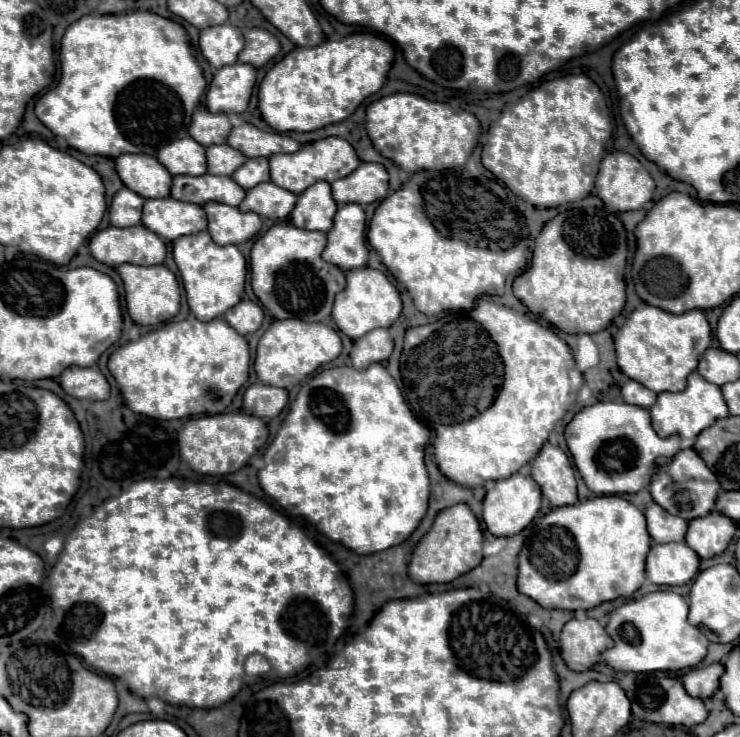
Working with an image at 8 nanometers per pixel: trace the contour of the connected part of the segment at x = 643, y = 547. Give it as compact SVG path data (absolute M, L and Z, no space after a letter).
M594 496L574 506L560 506L536 520L528 540L528 552L520 552L518 556L518 590L542 608L590 610L602 602L632 596L642 586L650 546L652 538L646 530L644 514L622 496Z

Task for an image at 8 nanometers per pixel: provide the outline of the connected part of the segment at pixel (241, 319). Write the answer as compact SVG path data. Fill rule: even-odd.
M242 300L238 302L234 308L230 308L226 314L224 314L226 322L238 332L238 334L250 334L250 332L256 332L260 326L262 326L262 320L264 320L264 310L252 302L252 300Z

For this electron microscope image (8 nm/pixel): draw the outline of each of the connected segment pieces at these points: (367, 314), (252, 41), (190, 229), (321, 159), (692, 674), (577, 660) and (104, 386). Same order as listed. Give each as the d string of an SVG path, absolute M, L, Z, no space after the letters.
M358 268L358 270L348 270L346 272L346 290L342 290L334 302L334 310L332 310L332 318L336 322L336 326L350 336L352 340L368 334L370 330L378 328L378 326L392 326L400 312L402 312L402 300L400 300L400 292L396 290L396 286L380 272L374 268Z
M250 28L246 30L244 38L246 38L246 46L238 54L238 60L244 64L252 64L260 68L280 52L278 38L264 28Z
M172 196L160 200L146 200L142 212L142 224L156 232L160 238L176 240L186 234L206 230L206 212L192 202L180 202Z
M330 136L322 138L310 144L304 144L298 152L294 154L274 154L270 156L270 178L274 184L278 184L284 190L290 190L294 194L304 192L308 186L314 182L334 182L338 178L344 178L346 174L352 174L360 166L360 158L352 144L344 138Z
M710 664L704 668L692 668L682 676L682 684L686 686L686 692L696 698L710 698L718 690L718 680L724 674L722 664Z
M574 618L566 622L560 634L560 654L574 672L590 670L600 654L614 646L606 628L594 618Z
M70 366L60 376L60 386L66 394L86 400L106 400L110 394L110 384L98 368Z

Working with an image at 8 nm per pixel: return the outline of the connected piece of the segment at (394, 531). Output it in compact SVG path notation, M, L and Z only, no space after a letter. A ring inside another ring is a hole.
M382 364L368 366L366 370L354 370L352 366L342 366L342 368L326 368L314 378L310 378L298 392L296 400L292 402L276 438L264 452L264 468L258 472L258 480L262 490L274 498L288 514L292 516L304 516L310 524L314 524L324 536L328 536L334 542L344 544L346 548L358 552L358 554L374 554L392 546L402 544L408 540L408 536L416 530L420 520L426 514L428 508L428 496L430 496L430 480L428 480L428 470L424 464L424 448L428 444L430 430L418 422L418 418L411 412L396 380L388 374L388 370Z

